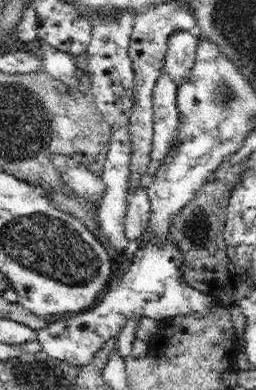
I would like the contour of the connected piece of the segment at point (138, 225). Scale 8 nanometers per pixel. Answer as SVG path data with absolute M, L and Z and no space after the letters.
M137 187L135 192L128 196L127 214L125 214L125 236L132 244L136 243L136 239L147 230L151 216L151 203L149 203L149 195L145 191L145 187Z

